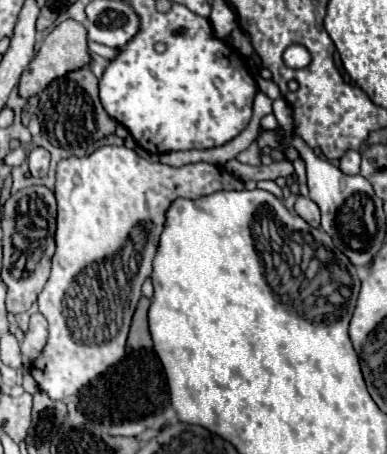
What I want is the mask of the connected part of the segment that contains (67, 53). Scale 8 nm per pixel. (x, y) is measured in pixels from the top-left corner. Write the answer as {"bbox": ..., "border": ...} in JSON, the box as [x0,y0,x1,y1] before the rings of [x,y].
{"bbox":[20,19,92,97],"border":[[[66,19],[44,39],[44,45],[42,45],[40,53],[32,59],[28,69],[22,73],[20,95],[22,97],[34,97],[42,89],[46,89],[54,79],[64,77],[70,71],[84,69],[90,63],[92,63],[92,57],[90,57],[90,51],[88,51],[88,31],[84,29],[82,23],[78,23],[74,19]]]}

